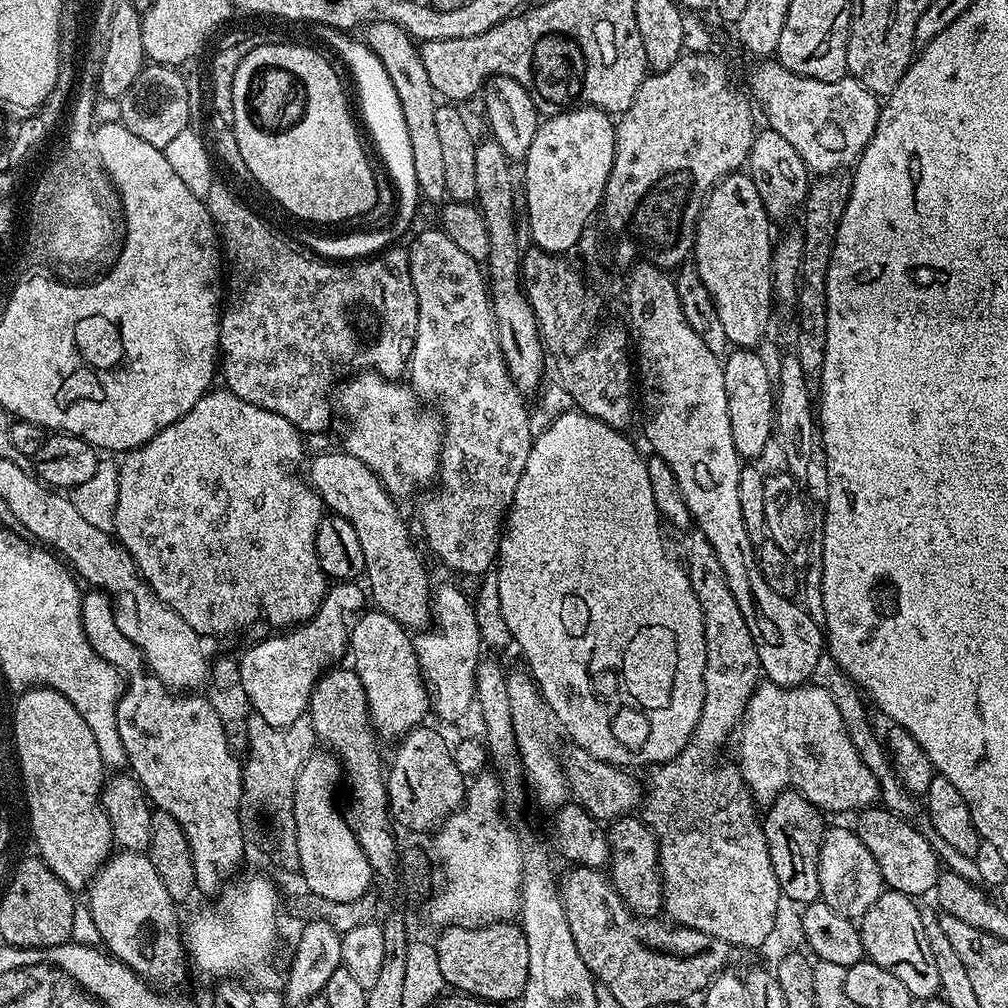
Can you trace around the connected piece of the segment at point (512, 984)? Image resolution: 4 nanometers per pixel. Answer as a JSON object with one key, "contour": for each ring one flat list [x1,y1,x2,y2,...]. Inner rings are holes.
{"contour":[[464,922,447,925,440,937,434,940,439,969,449,989,460,994,476,996,479,1000,519,1001,526,990,526,978,530,966,530,954,526,950,526,934,516,922,484,922,479,926,469,926]]}

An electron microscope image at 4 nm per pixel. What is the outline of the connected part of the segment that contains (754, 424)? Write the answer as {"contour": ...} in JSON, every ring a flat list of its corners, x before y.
{"contour":[[733,349,723,361,724,370,723,370,723,378,725,379,725,387,726,387,726,400,727,400,727,413,730,417,730,428,731,434,734,439,735,450,741,456,741,459,744,460,756,460,766,448,769,440,771,443,774,429,775,429,775,391,774,391,774,378,773,375,770,376,770,370,765,362,765,360,758,354,759,351,755,349]]}

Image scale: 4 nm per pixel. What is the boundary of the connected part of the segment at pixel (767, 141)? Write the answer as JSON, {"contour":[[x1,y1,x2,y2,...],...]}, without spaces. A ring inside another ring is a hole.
{"contour":[[761,127,756,137,752,139,746,175,758,189,769,220,773,222,788,220,795,212,797,215,803,209,804,197,807,196,810,187,808,167,804,165,794,146,790,146,790,142,786,142,786,138,782,138,782,134,778,134,773,128]]}

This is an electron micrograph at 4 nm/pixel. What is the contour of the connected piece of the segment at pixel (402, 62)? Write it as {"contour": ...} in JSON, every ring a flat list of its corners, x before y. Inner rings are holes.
{"contour":[[389,20,371,21,363,29,363,43,382,62,390,82,394,82,394,94,402,106,402,119,406,122,406,134,410,137,410,151,414,157,414,178,418,178,421,197,426,201,447,197,446,174,444,172,442,149,438,139,438,129,434,114,438,107,438,97,430,78,426,75,426,66,422,66,417,41,408,35,405,28,399,28],[365,31,365,32,364,32]]}

